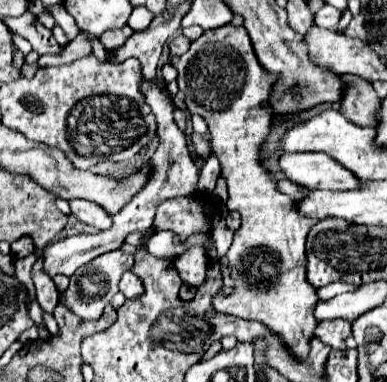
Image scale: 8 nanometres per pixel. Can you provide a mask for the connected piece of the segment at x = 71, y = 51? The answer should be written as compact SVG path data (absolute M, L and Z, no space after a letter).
M79 33L73 41L69 41L65 53L58 56L43 55L39 57L37 63L39 67L61 66L73 63L75 59L83 59L87 55L91 55L91 41L87 39L85 33Z

